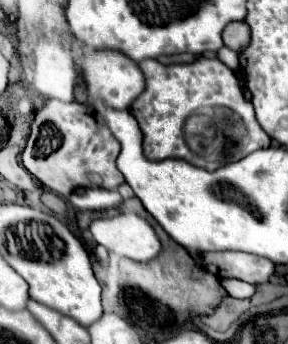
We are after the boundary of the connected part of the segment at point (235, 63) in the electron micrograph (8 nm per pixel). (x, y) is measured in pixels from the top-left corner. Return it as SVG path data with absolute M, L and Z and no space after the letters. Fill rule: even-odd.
M223 46L223 48L217 52L217 58L219 58L225 66L229 66L229 68L239 68L239 54L233 52L233 50L229 50L227 46Z

